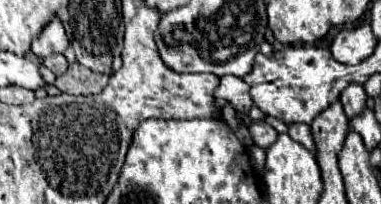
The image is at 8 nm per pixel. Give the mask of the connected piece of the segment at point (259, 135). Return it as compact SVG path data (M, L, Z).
M263 120L261 122L253 122L249 132L251 132L251 138L255 140L255 144L261 146L263 150L267 150L267 146L271 146L279 136L279 132L273 126L269 126L267 122L263 122Z

